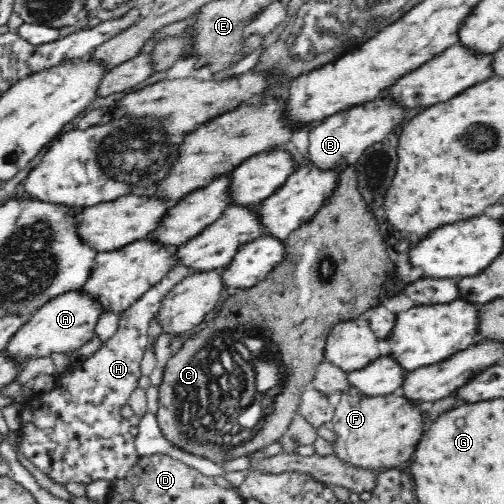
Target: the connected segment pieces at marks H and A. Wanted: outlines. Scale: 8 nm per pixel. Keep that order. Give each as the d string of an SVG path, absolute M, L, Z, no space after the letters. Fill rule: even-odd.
M177 265L154 289L148 290L138 302L129 306L120 316L118 330L104 341L104 346L88 360L72 364L72 370L64 372L55 382L55 387L46 393L29 396L20 406L21 420L20 440L22 451L28 461L50 476L54 482L78 482L90 484L96 480L116 481L124 478L132 465L138 460L139 454L135 447L135 438L130 434L131 425L127 418L122 417L120 410L128 404L129 394L138 387L137 382L142 376L140 360L148 348L148 331L152 318L156 318L162 300L184 278L191 276L192 267Z
M85 290L60 294L32 314L30 320L12 336L12 340L5 347L6 351L22 363L30 357L46 357L54 352L69 354L94 338L96 324L104 313L104 305Z

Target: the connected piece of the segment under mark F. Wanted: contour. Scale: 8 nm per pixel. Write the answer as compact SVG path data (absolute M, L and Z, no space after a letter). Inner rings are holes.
M353 390L343 392L342 398L335 407L332 420L336 441L333 443L334 453L342 459L366 469L397 468L413 458L414 451L422 434L426 432L428 420L426 418L427 403L412 401L400 392L383 395L362 395Z

